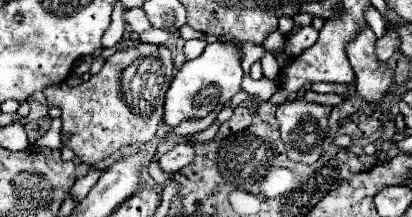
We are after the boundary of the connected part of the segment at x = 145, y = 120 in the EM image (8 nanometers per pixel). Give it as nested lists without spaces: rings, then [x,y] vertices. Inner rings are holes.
[[[137,44],[105,60],[101,72],[69,88],[55,84],[45,90],[47,104],[61,108],[63,130],[71,134],[67,146],[89,166],[109,158],[129,144],[147,144],[163,122],[163,100],[173,80],[173,60],[167,46]]]

